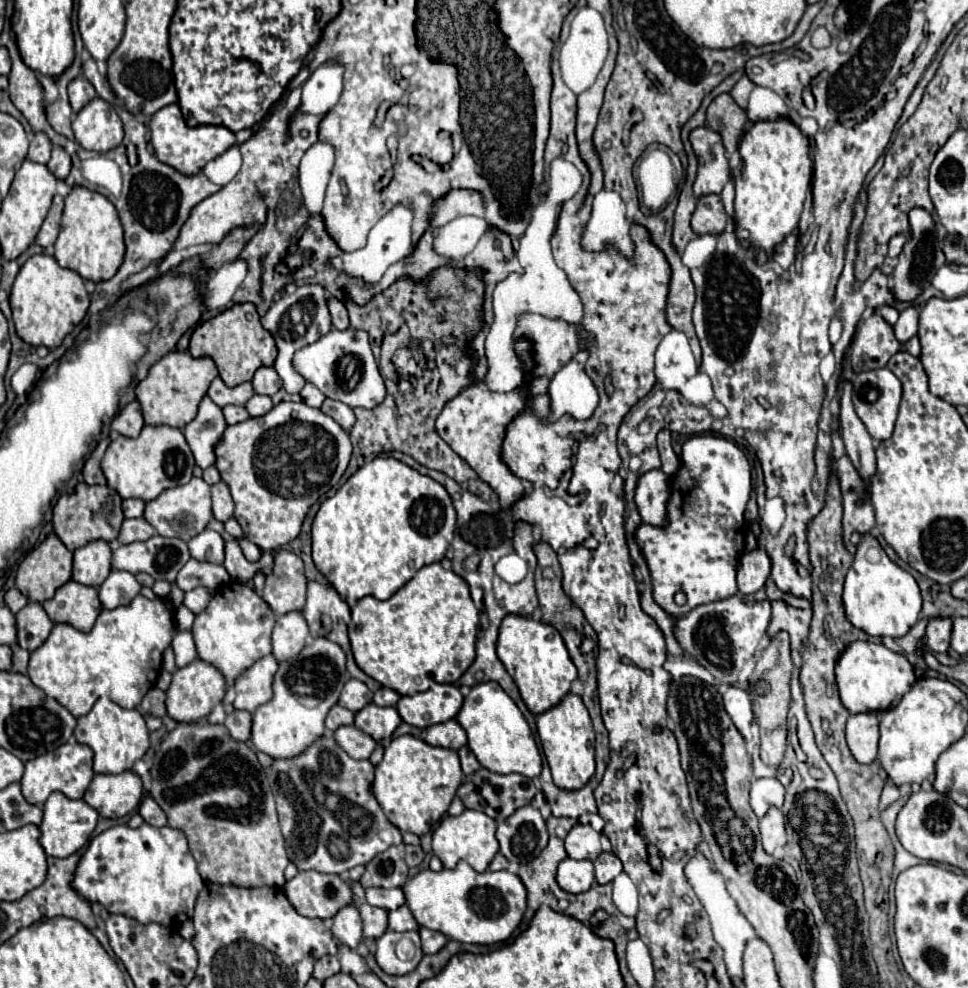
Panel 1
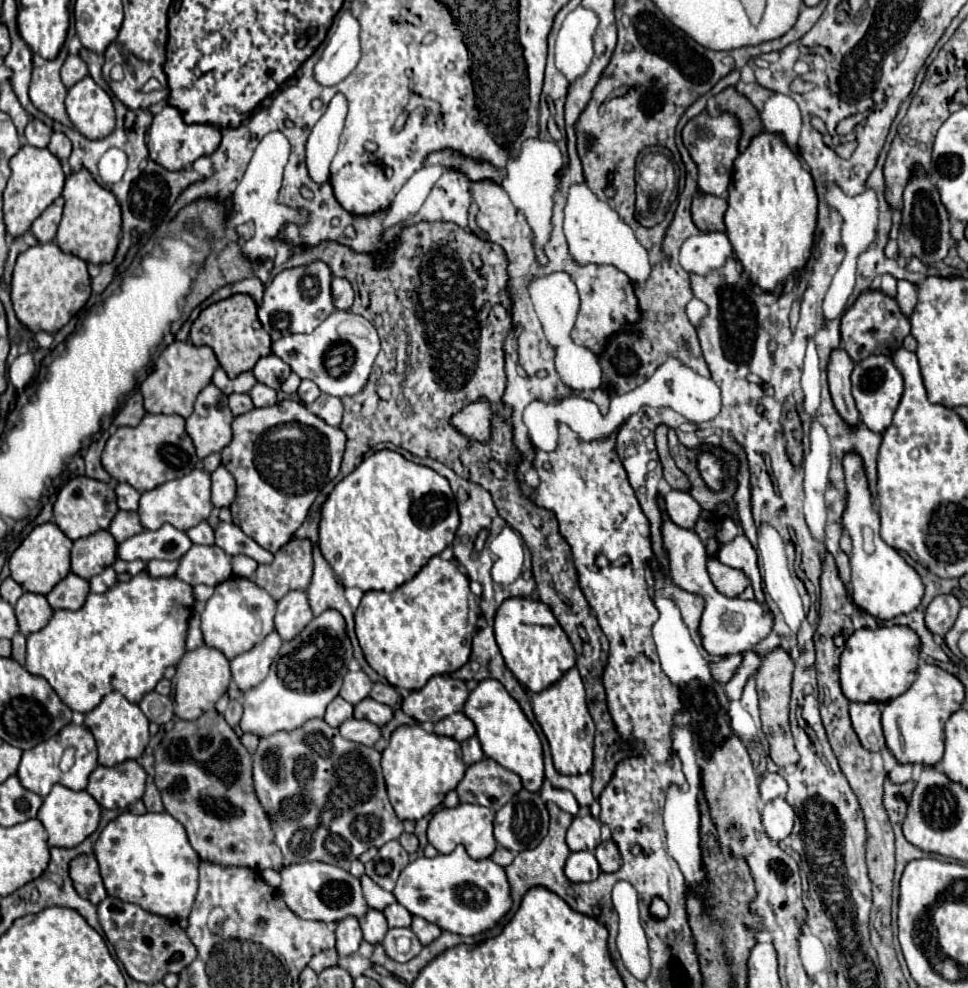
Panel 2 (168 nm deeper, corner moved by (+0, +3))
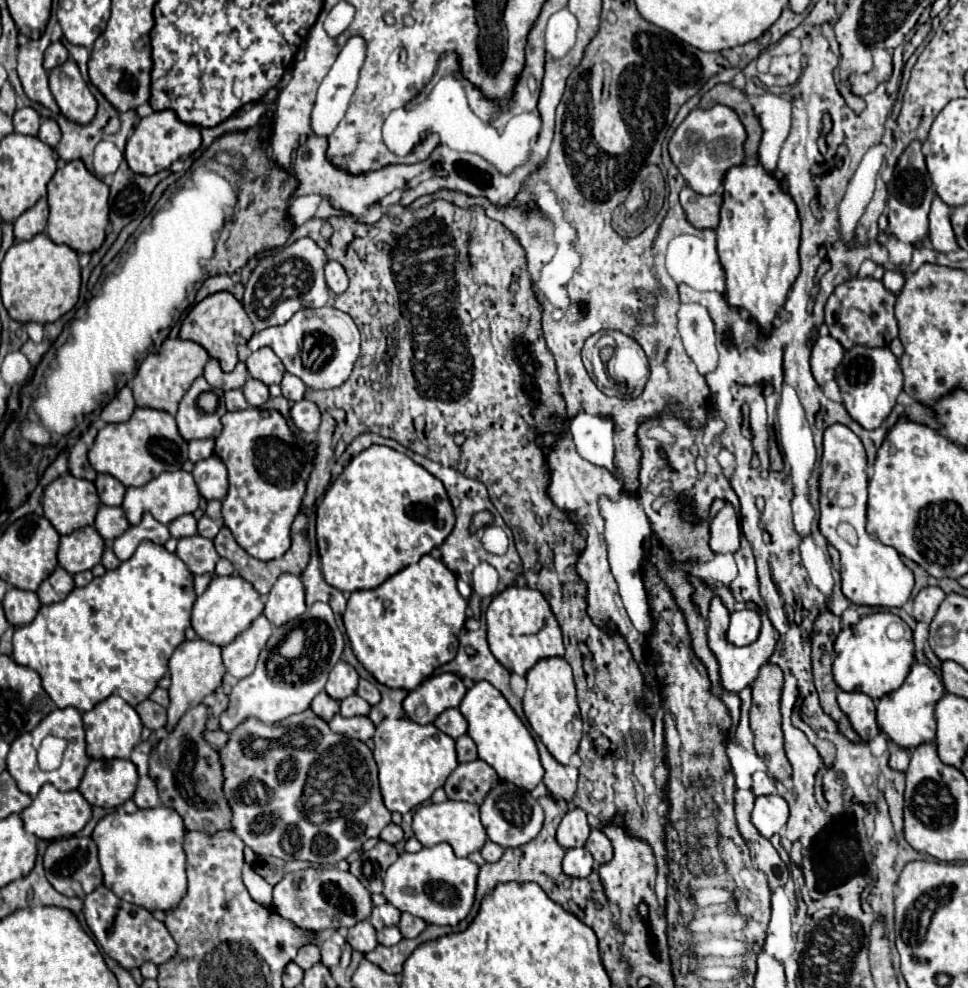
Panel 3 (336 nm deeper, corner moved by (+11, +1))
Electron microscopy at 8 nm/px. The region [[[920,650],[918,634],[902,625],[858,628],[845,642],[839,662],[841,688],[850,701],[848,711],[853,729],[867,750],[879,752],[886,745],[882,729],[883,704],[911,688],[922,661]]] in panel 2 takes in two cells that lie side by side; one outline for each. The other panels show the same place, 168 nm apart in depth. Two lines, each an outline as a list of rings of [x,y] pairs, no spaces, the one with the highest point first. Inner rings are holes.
[[[909,626],[858,628],[845,642],[840,656],[841,688],[850,702],[890,702],[911,688],[922,661],[921,640]]]
[[[850,702],[849,715],[853,729],[862,745],[869,751],[879,752],[886,745],[882,729],[882,703]]]

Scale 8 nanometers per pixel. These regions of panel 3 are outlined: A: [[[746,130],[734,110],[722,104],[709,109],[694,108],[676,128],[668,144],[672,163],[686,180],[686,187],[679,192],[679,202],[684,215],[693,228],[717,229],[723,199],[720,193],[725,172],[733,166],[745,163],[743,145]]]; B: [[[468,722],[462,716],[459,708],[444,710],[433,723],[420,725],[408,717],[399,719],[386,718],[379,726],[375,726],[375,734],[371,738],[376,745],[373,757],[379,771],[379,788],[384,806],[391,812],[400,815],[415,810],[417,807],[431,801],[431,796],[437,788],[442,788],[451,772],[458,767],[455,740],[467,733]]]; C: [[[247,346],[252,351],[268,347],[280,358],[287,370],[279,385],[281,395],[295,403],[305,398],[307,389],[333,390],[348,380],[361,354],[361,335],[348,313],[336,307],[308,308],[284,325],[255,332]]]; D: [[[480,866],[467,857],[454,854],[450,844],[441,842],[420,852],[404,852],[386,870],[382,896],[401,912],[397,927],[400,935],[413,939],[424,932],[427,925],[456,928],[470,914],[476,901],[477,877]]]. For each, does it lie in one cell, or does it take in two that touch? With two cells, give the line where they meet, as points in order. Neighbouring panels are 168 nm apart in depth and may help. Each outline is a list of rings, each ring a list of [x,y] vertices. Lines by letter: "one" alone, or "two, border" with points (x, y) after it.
A: two, border (686, 185), (700, 194), (719, 192)
B: two, border (432, 723), (443, 731), (454, 740)
C: two, border (286, 371), (295, 375), (307, 388)
D: two, border (401, 913), (404, 911), (411, 913), (420, 917), (427, 924)

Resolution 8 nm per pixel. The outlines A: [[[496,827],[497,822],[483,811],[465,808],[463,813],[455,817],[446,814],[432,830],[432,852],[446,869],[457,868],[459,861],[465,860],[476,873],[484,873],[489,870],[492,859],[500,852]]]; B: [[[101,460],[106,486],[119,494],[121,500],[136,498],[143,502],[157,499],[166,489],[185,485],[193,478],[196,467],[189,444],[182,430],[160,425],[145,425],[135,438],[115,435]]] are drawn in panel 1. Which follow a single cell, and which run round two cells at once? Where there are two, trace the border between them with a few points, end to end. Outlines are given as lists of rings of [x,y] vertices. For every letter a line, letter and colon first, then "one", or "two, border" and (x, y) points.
A: one
B: one

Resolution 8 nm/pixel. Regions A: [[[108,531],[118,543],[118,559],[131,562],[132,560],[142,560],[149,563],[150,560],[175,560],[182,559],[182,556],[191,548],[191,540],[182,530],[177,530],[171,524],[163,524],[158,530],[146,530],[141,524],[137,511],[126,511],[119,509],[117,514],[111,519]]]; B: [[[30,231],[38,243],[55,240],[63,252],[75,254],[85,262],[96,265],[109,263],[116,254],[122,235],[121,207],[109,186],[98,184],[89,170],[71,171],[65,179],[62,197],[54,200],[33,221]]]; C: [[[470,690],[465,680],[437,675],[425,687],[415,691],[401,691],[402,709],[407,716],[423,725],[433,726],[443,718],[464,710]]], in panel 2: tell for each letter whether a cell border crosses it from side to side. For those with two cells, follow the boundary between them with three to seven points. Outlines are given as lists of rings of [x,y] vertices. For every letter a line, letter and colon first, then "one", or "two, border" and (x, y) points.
A: two, border (143, 528), (138, 533), (118, 543)
B: two, border (62, 197), (63, 209), (55, 239)
C: one

